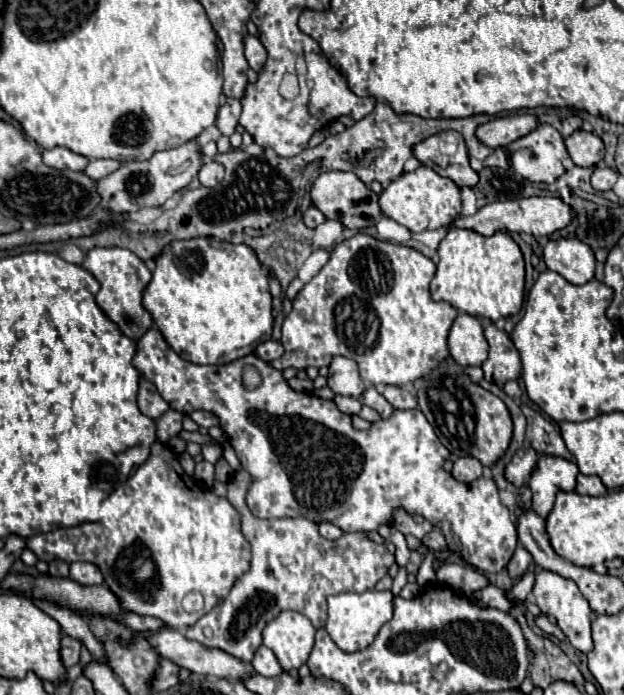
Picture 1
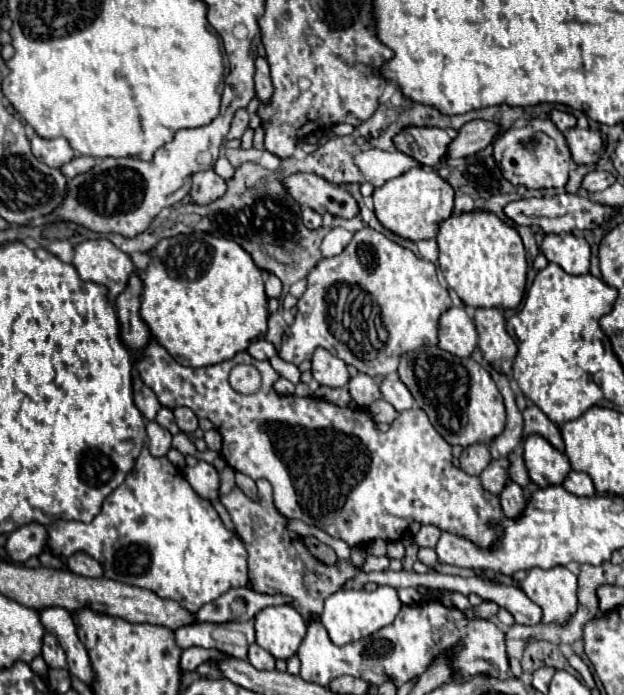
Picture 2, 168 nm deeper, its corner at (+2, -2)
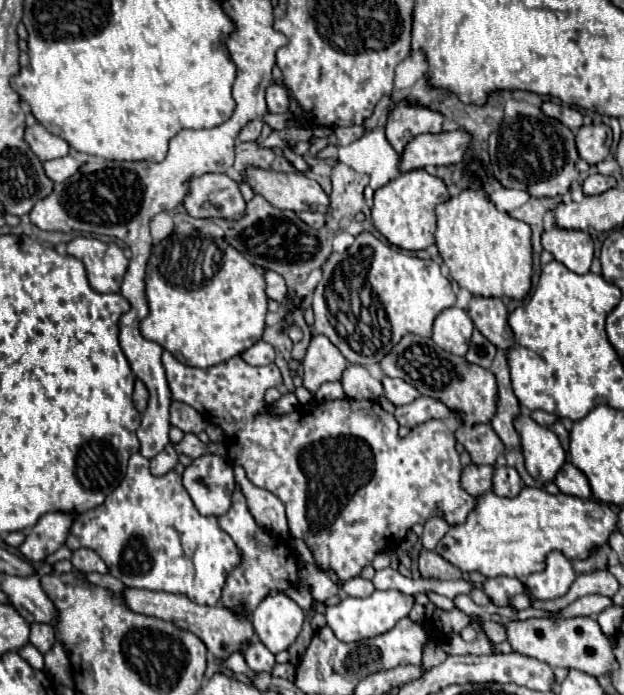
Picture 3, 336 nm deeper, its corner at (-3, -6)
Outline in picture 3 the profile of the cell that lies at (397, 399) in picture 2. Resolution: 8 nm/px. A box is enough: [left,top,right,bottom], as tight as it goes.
[382,378,420,406]

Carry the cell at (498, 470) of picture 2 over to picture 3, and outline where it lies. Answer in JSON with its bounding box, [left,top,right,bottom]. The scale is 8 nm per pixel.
[462,464,494,498]

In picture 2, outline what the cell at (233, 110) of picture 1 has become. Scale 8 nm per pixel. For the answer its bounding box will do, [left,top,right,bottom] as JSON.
[227,110,249,140]

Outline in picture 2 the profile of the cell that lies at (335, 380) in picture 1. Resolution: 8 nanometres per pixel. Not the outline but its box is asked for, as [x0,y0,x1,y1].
[311,348,349,388]

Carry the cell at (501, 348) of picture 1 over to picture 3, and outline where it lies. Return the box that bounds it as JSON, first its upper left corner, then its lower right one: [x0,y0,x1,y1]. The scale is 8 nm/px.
[468,298,514,350]

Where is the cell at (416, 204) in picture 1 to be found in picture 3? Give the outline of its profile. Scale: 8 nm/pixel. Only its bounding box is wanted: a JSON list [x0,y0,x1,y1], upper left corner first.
[372,170,450,250]

